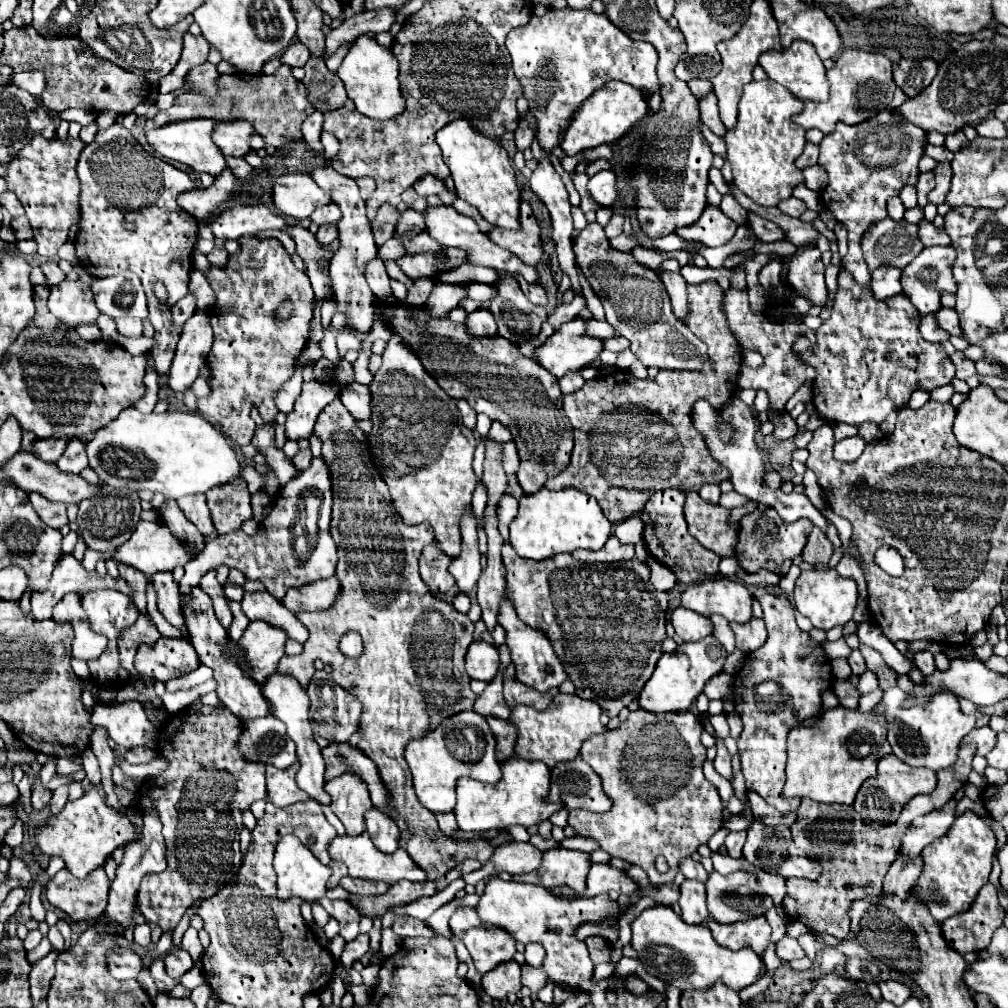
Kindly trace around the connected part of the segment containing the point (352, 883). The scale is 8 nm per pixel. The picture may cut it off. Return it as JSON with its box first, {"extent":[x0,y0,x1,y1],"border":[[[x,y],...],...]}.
{"extent":[340,877,388,895],"border":[[[344,877],[340,881],[340,887],[344,887],[350,893],[358,893],[358,895],[380,895],[388,891],[388,883],[378,883],[378,881],[364,881],[364,879],[352,879],[352,877]]]}

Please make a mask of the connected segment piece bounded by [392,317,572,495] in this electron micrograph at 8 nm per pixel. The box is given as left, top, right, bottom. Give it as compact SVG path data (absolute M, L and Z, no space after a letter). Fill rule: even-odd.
M398 317L392 321L392 327L396 333L406 335L408 345L420 353L426 371L436 377L438 385L452 399L468 399L474 407L476 395L476 411L502 421L502 425L510 429L520 457L516 479L526 495L536 493L548 479L554 479L568 467L572 453L572 427L562 409L562 391L558 381L542 369L540 363L524 357L514 343L498 334L472 337L470 348L474 353L460 361L460 335L466 335L466 331L458 323L448 323L448 319L422 323Z

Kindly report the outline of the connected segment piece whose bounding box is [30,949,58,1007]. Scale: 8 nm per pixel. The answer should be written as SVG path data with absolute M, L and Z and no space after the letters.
M52 949L44 959L36 961L30 971L30 993L34 1007L42 1001L46 1001L50 981L54 977L54 961L58 957L58 951Z

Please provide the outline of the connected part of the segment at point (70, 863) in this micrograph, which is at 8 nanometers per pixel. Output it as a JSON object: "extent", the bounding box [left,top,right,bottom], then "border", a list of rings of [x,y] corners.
{"extent":[36,747,140,879],"border":[[[88,747],[81,758],[86,777],[94,783],[94,787],[88,793],[84,793],[80,799],[68,801],[58,815],[50,815],[42,825],[36,827],[38,849],[48,857],[62,857],[66,869],[78,879],[84,879],[92,869],[102,867],[104,859],[112,855],[116,847],[140,837],[140,833],[130,825],[130,821],[124,815],[106,805],[106,793],[101,785],[100,765],[92,749]]]}

